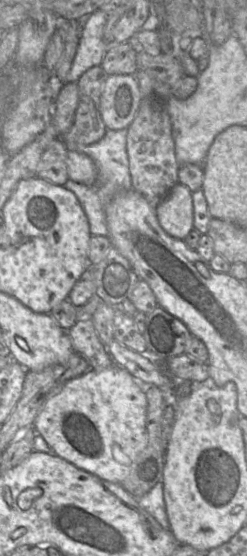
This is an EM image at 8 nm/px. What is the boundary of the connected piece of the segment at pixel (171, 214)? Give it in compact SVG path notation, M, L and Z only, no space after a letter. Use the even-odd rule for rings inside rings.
M178 183L156 208L156 215L168 235L184 240L194 229L192 192Z

